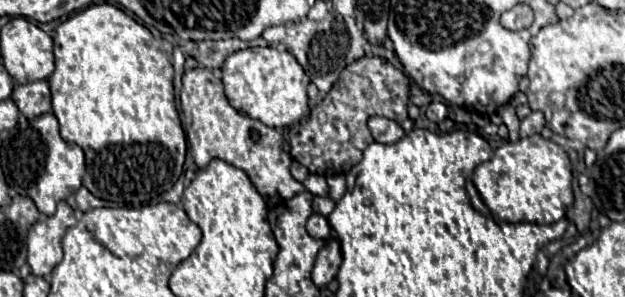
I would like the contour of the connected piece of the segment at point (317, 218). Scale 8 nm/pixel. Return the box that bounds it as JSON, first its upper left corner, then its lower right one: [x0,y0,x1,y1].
[306,214,332,240]

